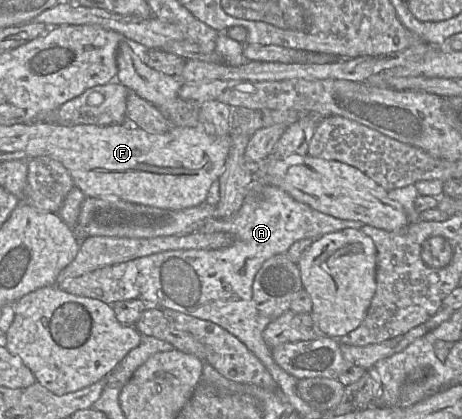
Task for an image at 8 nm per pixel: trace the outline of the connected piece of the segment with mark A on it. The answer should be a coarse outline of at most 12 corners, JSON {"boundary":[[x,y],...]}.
{"boundary":[[252,180],[239,210],[175,249],[57,283],[211,321],[271,371],[253,281],[293,243],[352,228]]}

